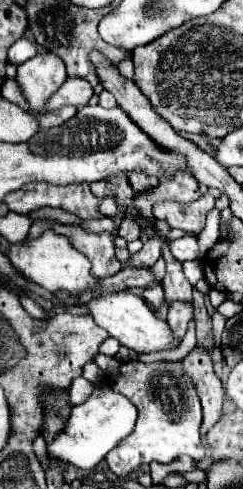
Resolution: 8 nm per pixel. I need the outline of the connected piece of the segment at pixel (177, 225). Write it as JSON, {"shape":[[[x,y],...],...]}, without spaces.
{"shape":[[[206,193],[194,203],[172,203],[172,201],[156,203],[152,207],[152,215],[158,221],[168,221],[172,229],[200,233],[204,229],[206,215],[212,207],[214,207],[214,197]]]}

